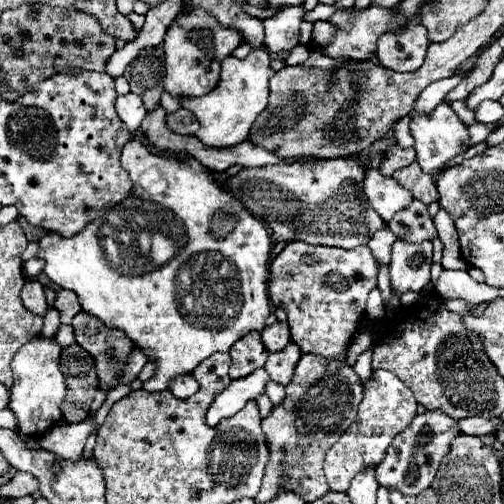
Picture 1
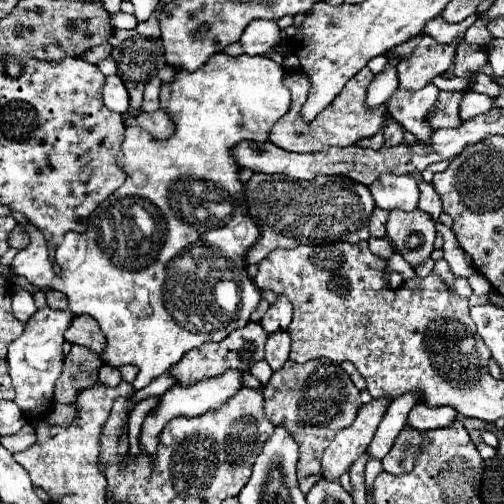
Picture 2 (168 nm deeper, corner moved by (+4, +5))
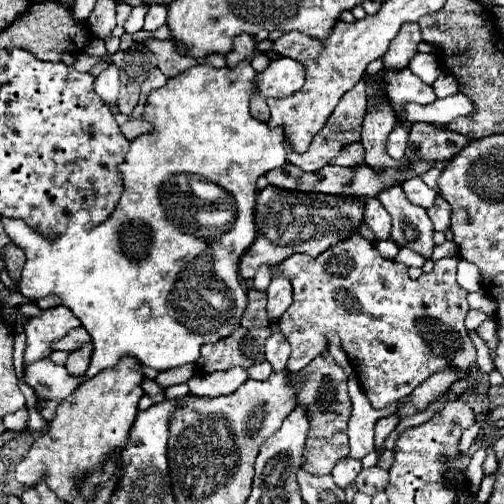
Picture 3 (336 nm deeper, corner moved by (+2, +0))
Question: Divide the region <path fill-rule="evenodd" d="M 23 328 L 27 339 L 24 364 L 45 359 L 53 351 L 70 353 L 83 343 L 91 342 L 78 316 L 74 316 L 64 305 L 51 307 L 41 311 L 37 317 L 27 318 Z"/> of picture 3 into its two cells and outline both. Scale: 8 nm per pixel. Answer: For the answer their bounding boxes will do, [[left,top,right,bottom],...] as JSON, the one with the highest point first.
[[23,305,81,364],[51,327,91,352]]

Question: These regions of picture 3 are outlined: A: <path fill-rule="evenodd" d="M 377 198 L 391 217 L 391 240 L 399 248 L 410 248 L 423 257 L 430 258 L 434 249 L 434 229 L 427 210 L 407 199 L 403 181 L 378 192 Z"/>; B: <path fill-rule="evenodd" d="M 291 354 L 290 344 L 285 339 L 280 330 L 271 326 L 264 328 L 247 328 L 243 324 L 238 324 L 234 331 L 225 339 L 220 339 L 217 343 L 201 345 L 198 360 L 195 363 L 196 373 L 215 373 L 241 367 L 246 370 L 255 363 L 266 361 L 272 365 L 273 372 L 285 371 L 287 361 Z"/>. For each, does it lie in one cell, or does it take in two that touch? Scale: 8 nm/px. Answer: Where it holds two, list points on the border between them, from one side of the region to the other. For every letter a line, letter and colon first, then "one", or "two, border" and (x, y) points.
A: one
B: two, border (274, 329), (264, 342), (265, 360)

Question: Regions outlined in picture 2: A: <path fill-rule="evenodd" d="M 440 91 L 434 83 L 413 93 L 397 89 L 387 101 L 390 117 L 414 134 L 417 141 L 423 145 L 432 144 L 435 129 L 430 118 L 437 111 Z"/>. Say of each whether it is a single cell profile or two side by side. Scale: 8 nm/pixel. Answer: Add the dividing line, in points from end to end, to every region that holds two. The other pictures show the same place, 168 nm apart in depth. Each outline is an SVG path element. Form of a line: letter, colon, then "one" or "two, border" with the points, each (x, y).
A: one

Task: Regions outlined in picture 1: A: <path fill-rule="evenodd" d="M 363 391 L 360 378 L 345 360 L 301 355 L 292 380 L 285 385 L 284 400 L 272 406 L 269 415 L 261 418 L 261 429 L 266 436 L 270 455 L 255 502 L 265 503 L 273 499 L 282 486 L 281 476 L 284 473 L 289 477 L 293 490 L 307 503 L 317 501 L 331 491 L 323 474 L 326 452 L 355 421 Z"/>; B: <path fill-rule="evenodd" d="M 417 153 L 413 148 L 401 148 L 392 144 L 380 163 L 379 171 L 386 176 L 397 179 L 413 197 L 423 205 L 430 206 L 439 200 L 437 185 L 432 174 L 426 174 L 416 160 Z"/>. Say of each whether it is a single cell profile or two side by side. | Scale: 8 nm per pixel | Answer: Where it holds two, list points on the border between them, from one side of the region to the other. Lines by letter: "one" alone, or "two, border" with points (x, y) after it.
A: one
B: two, border (415, 160), (401, 166), (390, 175)

